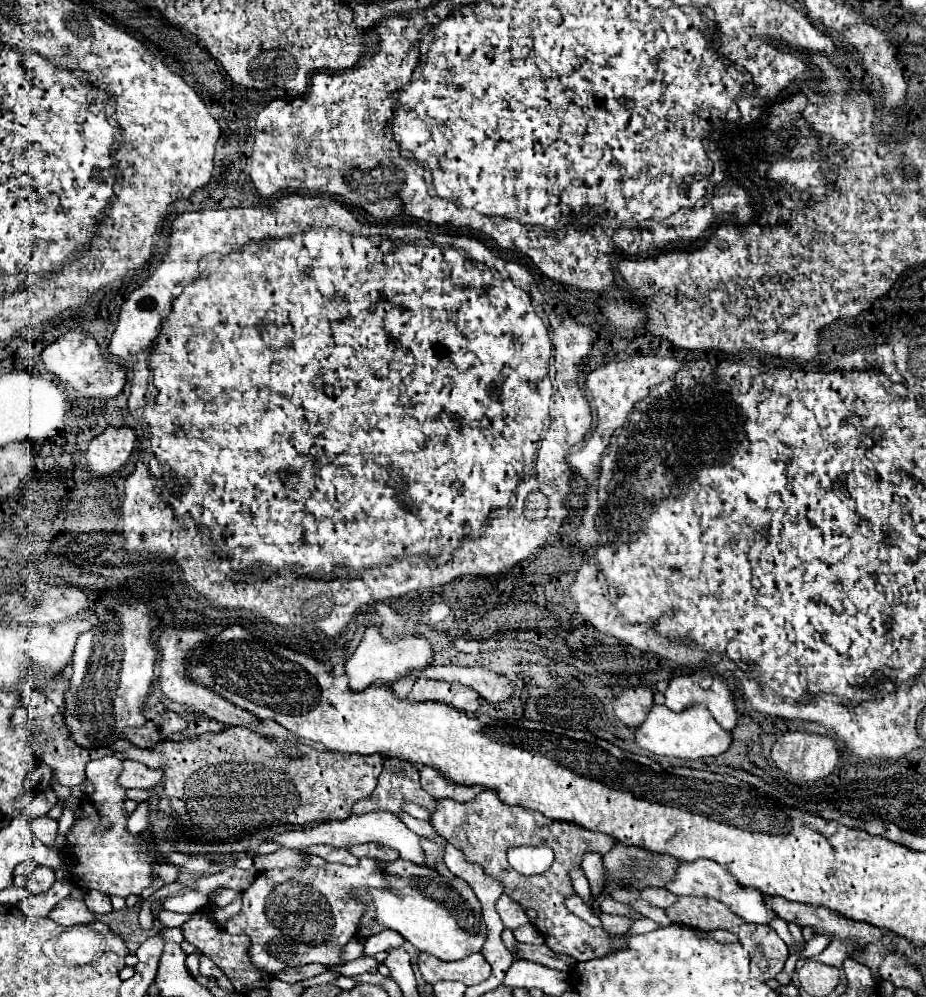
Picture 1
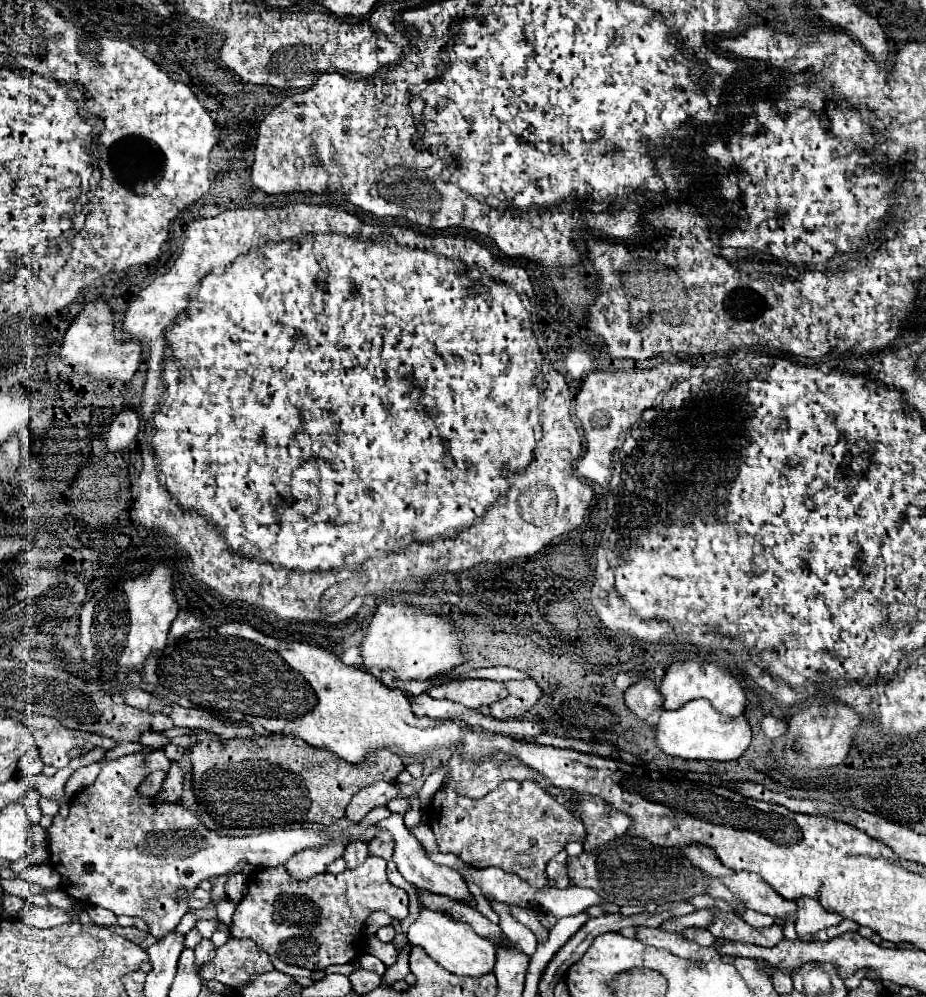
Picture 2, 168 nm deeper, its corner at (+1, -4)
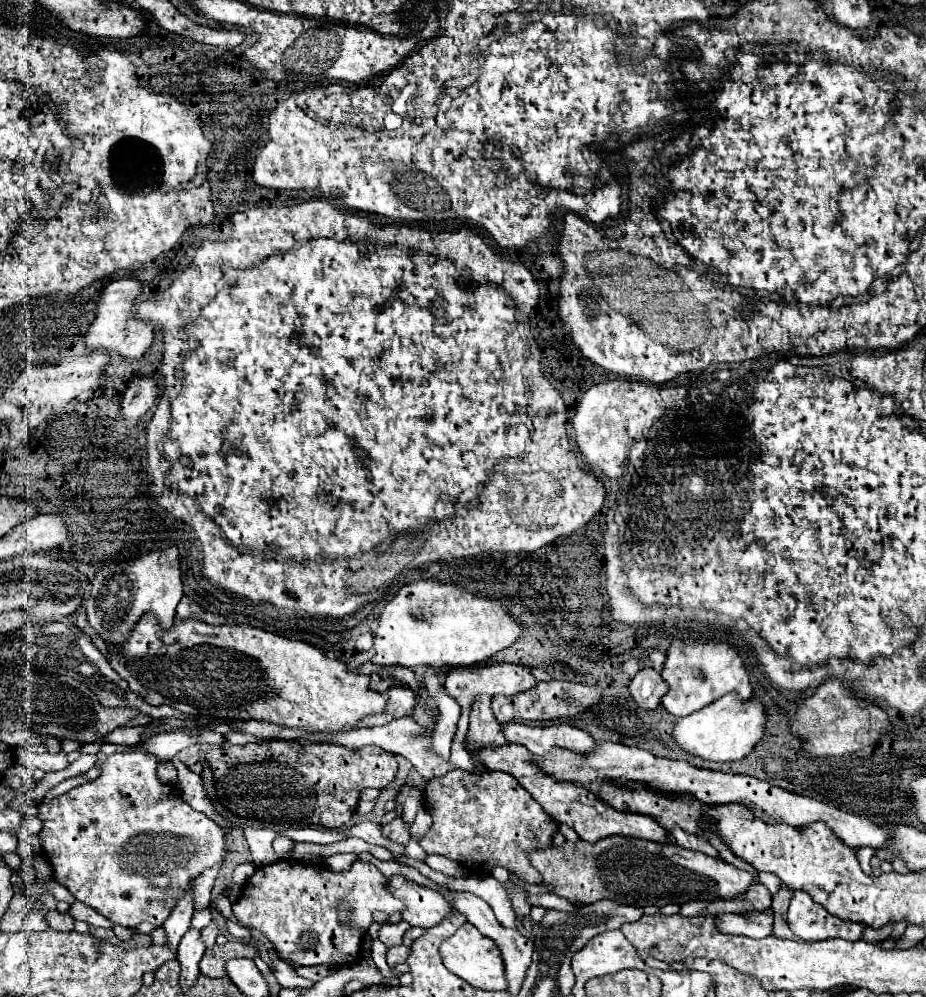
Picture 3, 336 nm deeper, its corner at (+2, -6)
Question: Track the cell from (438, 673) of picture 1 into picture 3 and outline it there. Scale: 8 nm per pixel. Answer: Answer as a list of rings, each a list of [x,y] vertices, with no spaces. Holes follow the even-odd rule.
[[[539,681],[533,689],[513,695],[513,697],[495,697],[492,699],[492,711],[499,723],[509,721],[537,721],[537,719],[561,719],[561,717],[575,717],[583,713],[587,707],[601,699],[601,691],[597,687],[589,687],[583,683],[573,681]]]

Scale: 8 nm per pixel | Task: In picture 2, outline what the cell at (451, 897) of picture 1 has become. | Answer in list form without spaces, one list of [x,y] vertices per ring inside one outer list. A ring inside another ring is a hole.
[[[422,909],[418,919],[410,925],[408,941],[412,945],[420,945],[434,961],[438,961],[444,969],[448,969],[454,975],[482,977],[486,973],[492,973],[496,963],[496,947],[488,939],[476,935],[476,931],[468,923],[460,923],[444,913]]]

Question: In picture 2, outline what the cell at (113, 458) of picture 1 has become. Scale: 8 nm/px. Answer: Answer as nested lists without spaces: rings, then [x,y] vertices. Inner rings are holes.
[[[126,407],[122,413],[116,415],[106,434],[106,447],[110,453],[115,453],[121,447],[129,446],[134,442],[138,434],[138,411],[132,407]]]

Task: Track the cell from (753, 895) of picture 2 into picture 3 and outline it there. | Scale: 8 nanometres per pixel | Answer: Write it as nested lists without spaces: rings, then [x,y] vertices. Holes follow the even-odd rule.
[[[605,837],[595,845],[585,841],[565,843],[563,847],[549,847],[533,851],[533,867],[543,875],[543,883],[555,883],[553,893],[567,897],[571,903],[591,905],[599,899],[613,899],[621,905],[683,905],[687,901],[717,901],[743,897],[755,883],[755,875],[713,859],[701,851],[683,849],[675,843],[655,843],[635,837]]]

